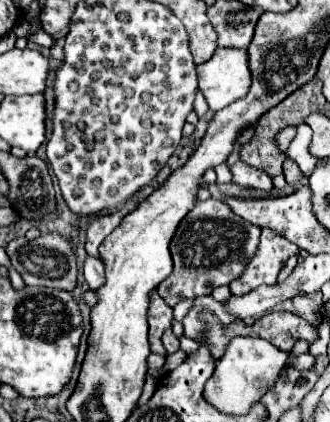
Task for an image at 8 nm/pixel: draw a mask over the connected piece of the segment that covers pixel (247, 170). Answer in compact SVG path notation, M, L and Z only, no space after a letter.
M247 128L241 136L239 136L239 142L235 144L235 150L233 154L229 156L227 160L227 166L233 174L233 184L241 186L241 188L255 188L255 190L261 190L261 192L269 192L273 188L273 182L271 178L263 172L263 170L257 170L257 168L251 168L247 164L243 164L239 160L239 148L243 142L249 142L249 138L253 136L253 128Z

